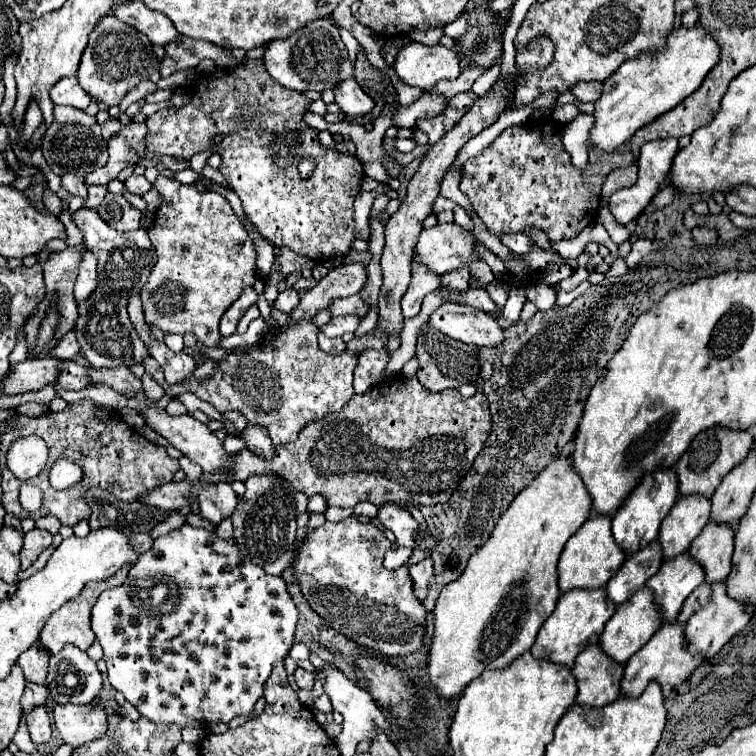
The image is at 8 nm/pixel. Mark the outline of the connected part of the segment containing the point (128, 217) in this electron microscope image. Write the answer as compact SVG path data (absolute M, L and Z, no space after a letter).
M108 193L98 207L100 217L116 231L136 231L140 227L140 211L134 209L120 193Z

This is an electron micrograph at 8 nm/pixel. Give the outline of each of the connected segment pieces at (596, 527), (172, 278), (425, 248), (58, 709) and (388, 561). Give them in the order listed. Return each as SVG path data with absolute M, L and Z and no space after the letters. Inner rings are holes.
M592 515L576 533L568 539L560 563L558 563L558 585L562 591L570 589L598 589L606 587L606 583L616 575L616 571L622 567L626 553L616 545L612 537L612 517L596 517Z
M158 175L152 187L158 189L162 205L148 229L158 261L140 293L146 323L158 325L164 333L194 333L200 343L218 347L220 317L260 277L254 245L226 197L214 191L196 191L194 185L182 185L164 175Z
M438 223L432 229L422 229L416 243L416 263L426 265L438 275L470 265L480 259L476 239L468 227L452 223Z
M56 705L54 707L54 725L64 743L80 747L88 741L104 737L108 731L108 719L104 705Z
M392 547L384 555L384 567L386 569L398 569L398 567L406 565L410 557L412 557L412 549L408 549L408 547Z

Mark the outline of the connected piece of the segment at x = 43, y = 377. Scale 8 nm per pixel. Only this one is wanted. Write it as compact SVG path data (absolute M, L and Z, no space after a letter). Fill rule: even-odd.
M40 357L36 361L26 359L16 365L12 375L8 375L8 379L4 381L2 393L16 395L16 393L26 393L26 391L38 391L46 385L54 385L62 363L64 361L54 359L54 357Z

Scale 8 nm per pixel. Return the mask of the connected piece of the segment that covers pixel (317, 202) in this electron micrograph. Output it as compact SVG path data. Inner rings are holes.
M256 59L256 61L246 61L244 67L236 67L236 69L216 69L214 75L202 75L194 87L192 87L192 99L188 105L184 107L178 107L178 109L162 109L162 111L156 111L152 117L146 119L146 127L148 127L148 133L146 133L146 149L150 153L156 153L156 157L174 157L174 159L184 159L188 161L192 155L200 153L200 151L206 151L212 147L212 139L216 135L222 135L224 141L220 147L216 147L214 151L218 151L222 155L222 165L220 165L220 173L224 175L224 179L228 181L230 189L240 197L242 201L242 207L244 207L244 213L246 217L258 227L258 231L272 243L272 245L278 245L278 247L290 247L292 251L296 251L298 255L304 255L312 261L328 261L332 257L338 257L338 255L348 255L350 247L352 247L352 241L354 241L354 199L356 195L360 193L360 183L362 183L362 177L364 177L364 171L362 171L362 163L356 159L356 157L348 157L344 153L338 153L334 149L328 149L324 147L320 141L318 141L318 131L316 129L310 129L304 121L302 121L302 115L308 111L308 99L302 95L302 93L292 93L292 89L284 89L280 87L276 81L272 81L272 77L266 73L264 69L264 61L262 59ZM304 157L312 157L316 161L316 171L310 179L300 179L298 175L298 163L300 159Z

